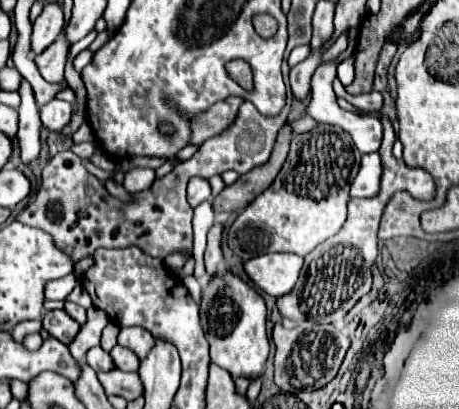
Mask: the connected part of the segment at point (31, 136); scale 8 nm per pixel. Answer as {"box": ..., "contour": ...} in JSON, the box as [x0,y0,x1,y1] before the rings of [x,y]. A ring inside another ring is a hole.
{"box":[18,80,42,164],"contour":[[[24,80],[20,86],[22,104],[18,108],[20,114],[20,130],[18,130],[18,146],[20,146],[20,160],[30,164],[40,156],[40,128],[42,122],[38,118],[38,106],[34,100],[32,86]]]}

